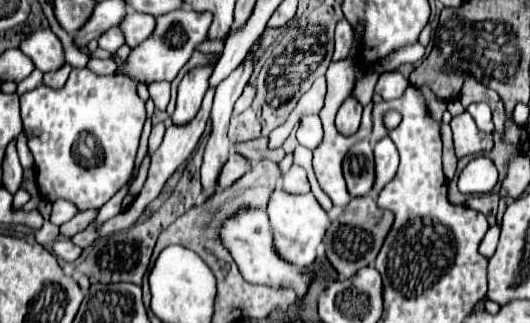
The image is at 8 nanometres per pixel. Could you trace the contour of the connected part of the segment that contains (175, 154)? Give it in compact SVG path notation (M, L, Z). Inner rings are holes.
M210 88L210 90L206 92L206 96L204 96L204 100L202 100L202 106L200 106L200 110L198 110L198 114L196 114L196 118L192 118L188 124L182 124L182 126L172 124L172 126L166 130L166 136L164 136L160 148L152 154L152 164L150 164L150 170L148 170L148 178L146 178L146 182L144 182L144 188L142 188L142 192L138 194L138 198L132 202L132 206L128 208L128 212L126 212L126 214L122 212L122 214L110 218L108 222L102 224L102 228L100 228L98 232L96 232L96 230L92 228L92 224L90 224L86 230L74 234L74 236L72 236L72 242L74 242L76 246L86 248L86 246L90 246L96 238L100 238L100 236L104 236L104 234L112 234L112 232L124 230L124 228L130 228L130 226L138 220L138 216L144 212L144 208L160 194L160 190L164 188L164 182L172 176L172 172L174 172L180 164L184 164L184 162L188 160L188 156L194 152L194 148L196 148L196 144L198 144L198 140L200 140L200 136L202 136L202 132L204 132L204 128L206 128L208 116L210 116L210 108L212 108L212 100L214 100L214 90L216 90L216 88Z

